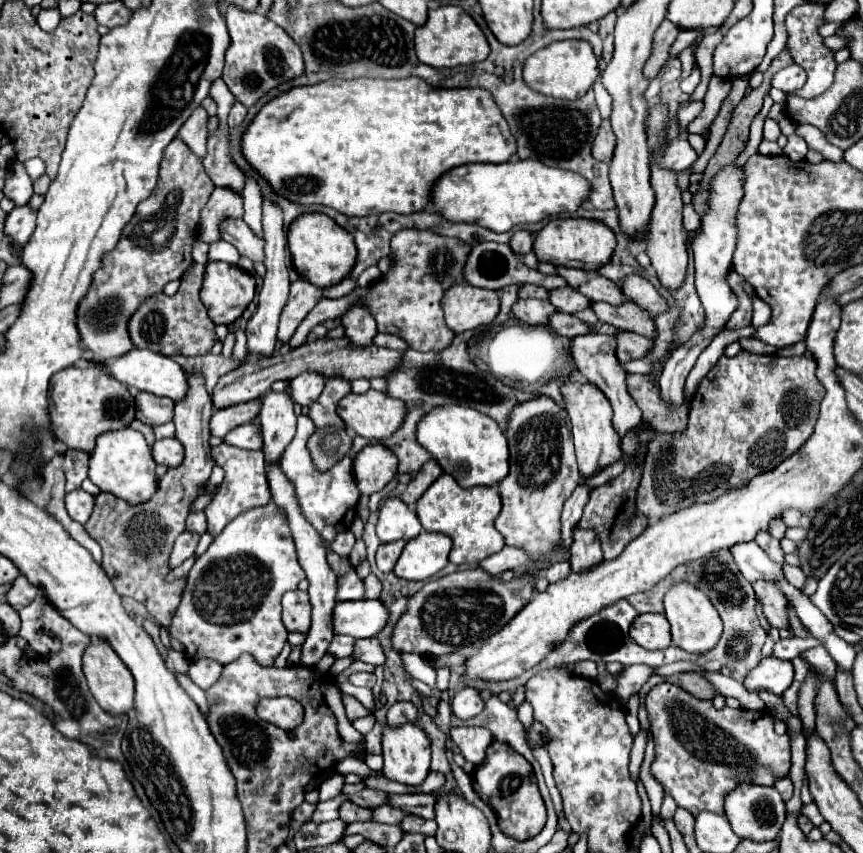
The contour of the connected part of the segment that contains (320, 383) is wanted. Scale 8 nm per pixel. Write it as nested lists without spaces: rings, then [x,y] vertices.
[[[304,372],[296,376],[290,386],[292,386],[292,396],[300,406],[310,406],[320,392],[324,390],[326,378],[320,372]]]

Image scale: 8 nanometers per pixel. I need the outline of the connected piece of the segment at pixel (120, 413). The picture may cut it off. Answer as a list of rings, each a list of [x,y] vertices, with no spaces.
[[[70,366],[56,372],[50,380],[50,404],[50,422],[54,436],[68,448],[86,452],[94,450],[98,434],[122,430],[136,416],[136,404],[128,392],[128,386],[112,378],[102,366]]]

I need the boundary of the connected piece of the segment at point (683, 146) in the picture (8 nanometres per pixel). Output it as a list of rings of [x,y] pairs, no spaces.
[[[674,138],[668,142],[668,148],[664,152],[664,158],[660,164],[672,168],[672,170],[686,170],[698,160],[698,152],[690,146],[686,138]]]

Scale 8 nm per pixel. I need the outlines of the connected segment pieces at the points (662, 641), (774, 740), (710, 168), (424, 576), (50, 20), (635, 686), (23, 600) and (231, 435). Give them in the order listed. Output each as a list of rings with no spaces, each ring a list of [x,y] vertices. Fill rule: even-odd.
[[[640,614],[630,626],[630,638],[646,650],[666,648],[672,642],[670,622],[664,614]]]
[[[660,682],[660,684],[656,684],[656,686],[646,694],[644,704],[646,704],[648,722],[650,722],[650,732],[652,732],[654,750],[656,750],[656,752],[654,752],[654,762],[650,764],[650,774],[664,786],[666,794],[670,794],[670,796],[674,798],[674,802],[676,802],[680,808],[688,810],[692,816],[698,816],[698,812],[702,812],[702,810],[708,810],[708,812],[714,812],[714,814],[724,814],[724,800],[726,800],[726,796],[728,796],[738,784],[742,784],[742,782],[758,784],[758,786],[774,786],[776,780],[790,776],[790,766],[792,766],[792,762],[790,762],[790,740],[788,740],[786,734],[784,734],[784,736],[778,736],[778,734],[774,732],[774,716],[772,716],[770,712],[766,712],[766,710],[740,710],[740,708],[734,710],[734,708],[728,708],[728,706],[724,706],[722,710],[716,710],[710,700],[700,700],[700,698],[692,696],[690,692],[686,692],[684,688],[680,688],[678,684],[670,684],[670,682]]]
[[[782,50],[774,60],[772,60],[770,64],[770,68],[764,72],[764,79],[762,84],[751,91],[749,96],[743,98],[740,103],[736,106],[733,111],[731,121],[727,127],[727,131],[723,136],[723,139],[719,145],[719,148],[713,155],[713,157],[709,160],[708,165],[704,171],[704,176],[700,182],[700,190],[692,196],[692,204],[694,204],[694,208],[696,208],[696,212],[702,216],[702,212],[706,210],[706,200],[708,200],[708,196],[710,195],[710,184],[712,178],[719,172],[722,166],[726,166],[726,164],[730,164],[733,162],[739,154],[744,150],[745,145],[749,138],[750,125],[753,118],[756,114],[761,110],[763,106],[764,96],[766,93],[770,91],[771,87],[771,79],[780,70],[780,68],[784,68],[784,66],[788,66],[790,62],[794,62],[792,60],[792,56],[788,54],[788,50]]]
[[[422,532],[418,538],[406,542],[394,574],[404,580],[428,580],[448,564],[450,546],[448,536]]]
[[[40,10],[38,14],[38,26],[44,30],[44,32],[54,32],[58,22],[60,22],[60,16],[58,16],[58,10]]]
[[[636,664],[636,666],[626,666],[624,672],[618,678],[618,688],[616,688],[616,696],[622,700],[622,704],[628,702],[630,694],[638,692],[648,680],[650,676],[654,676],[656,668],[650,668],[646,664]]]
[[[20,574],[20,576],[12,582],[12,588],[10,588],[10,592],[6,594],[6,600],[8,600],[8,604],[12,604],[12,606],[18,610],[18,608],[28,606],[36,596],[38,596],[38,588],[32,586],[32,584],[26,580],[26,576]]]
[[[242,424],[242,426],[234,428],[232,432],[228,432],[224,436],[224,442],[238,446],[238,448],[246,448],[246,450],[260,450],[262,448],[260,428],[258,428],[258,424]]]

